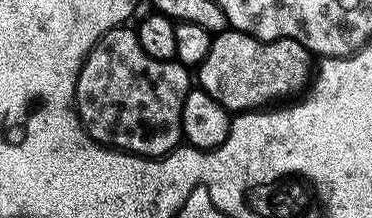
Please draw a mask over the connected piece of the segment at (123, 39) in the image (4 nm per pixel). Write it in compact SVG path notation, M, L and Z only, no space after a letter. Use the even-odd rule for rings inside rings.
M179 21L176 25L176 52L174 53L174 58L177 60L161 62L148 56L148 52L140 48L137 29L126 24L114 27L90 49L78 77L74 96L82 125L87 127L99 142L147 158L161 158L163 154L179 149L183 141L182 109L186 94L192 88L192 74L191 71L189 74L178 61L182 61L184 65L191 68L201 66L208 56L211 37L201 21Z

